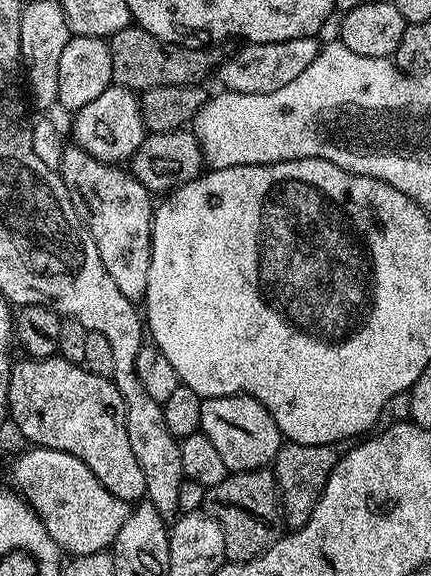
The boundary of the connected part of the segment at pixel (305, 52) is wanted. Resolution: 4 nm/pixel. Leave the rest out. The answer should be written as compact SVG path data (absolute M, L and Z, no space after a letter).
M315 36L293 38L285 42L265 42L264 44L242 45L240 52L224 59L217 69L217 77L223 83L222 87L229 92L241 94L270 94L273 90L281 90L281 86L293 82L301 70L306 70L309 62L317 58L321 44Z

